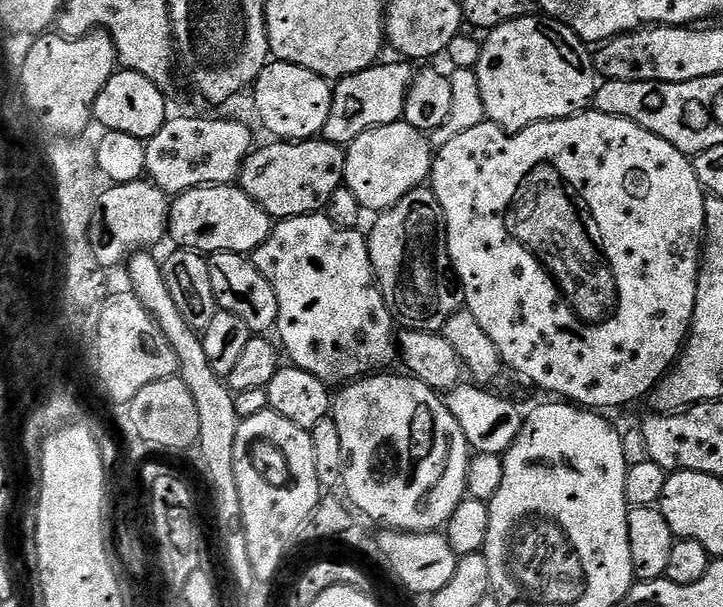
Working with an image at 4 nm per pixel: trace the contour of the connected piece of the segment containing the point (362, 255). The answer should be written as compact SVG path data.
M327 214L290 218L273 223L270 238L251 253L250 259L266 282L274 286L274 294L278 294L279 343L282 348L284 343L283 351L286 356L288 351L295 367L314 374L314 378L329 386L347 386L387 369L384 367L397 359L394 332L392 336L394 321L376 284L363 231L334 226Z

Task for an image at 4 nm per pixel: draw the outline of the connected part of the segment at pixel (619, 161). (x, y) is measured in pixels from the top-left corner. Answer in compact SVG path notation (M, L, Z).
M585 110L576 113L575 116L567 116L561 120L543 120L537 124L531 124L521 128L519 132L511 133L497 124L485 122L466 130L466 134L458 134L451 142L446 142L436 153L432 162L432 175L430 187L438 198L438 206L442 206L444 215L444 232L448 236L448 257L452 260L452 272L458 281L459 291L462 293L463 307L470 314L474 314L478 326L486 330L490 342L498 346L503 367L513 368L524 380L537 384L544 392L553 392L553 397L563 398L576 406L583 406L588 410L604 410L600 408L620 408L623 404L632 404L635 400L643 401L660 379L668 373L673 364L680 359L680 353L684 347L684 341L688 338L688 329L692 327L692 315L696 305L696 281L700 278L700 262L702 259L702 241L704 239L704 197L706 195L701 188L693 161L680 152L670 142L658 138L658 134L650 134L650 130L642 130L634 122L626 118L618 118L614 114L602 114L595 110Z

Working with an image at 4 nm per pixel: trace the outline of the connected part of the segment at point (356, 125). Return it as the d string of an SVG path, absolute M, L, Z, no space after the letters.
M377 62L372 67L362 70L353 76L344 76L335 81L330 102L330 116L322 133L323 139L331 144L347 146L358 134L371 128L393 124L404 114L404 102L408 87L412 84L414 68L408 62L384 64Z

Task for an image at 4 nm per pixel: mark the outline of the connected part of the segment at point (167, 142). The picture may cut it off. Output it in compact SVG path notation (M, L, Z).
M173 115L144 145L147 179L169 197L191 188L232 184L244 159L253 151L252 132L236 120L207 120L204 116Z

